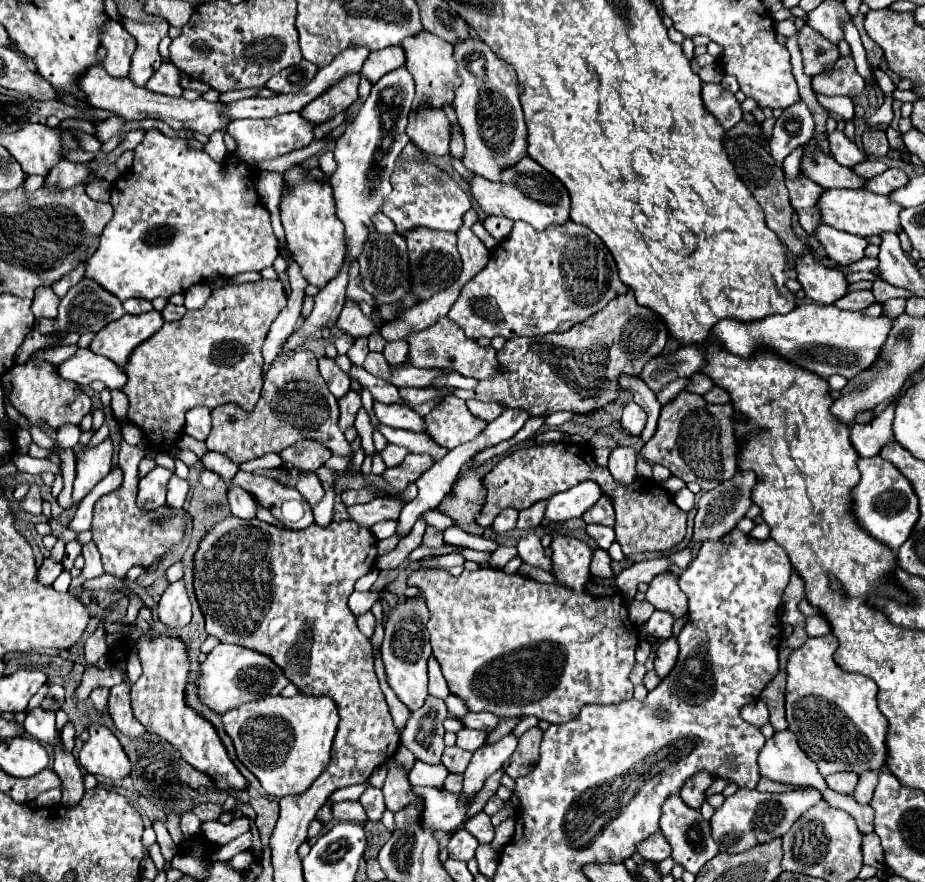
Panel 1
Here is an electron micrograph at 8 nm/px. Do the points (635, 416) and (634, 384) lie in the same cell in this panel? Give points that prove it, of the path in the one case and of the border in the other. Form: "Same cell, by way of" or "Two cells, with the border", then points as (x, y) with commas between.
Two cells, with the border (633, 401), (643, 406), (648, 415), (646, 428), (644, 428), (640, 437)

